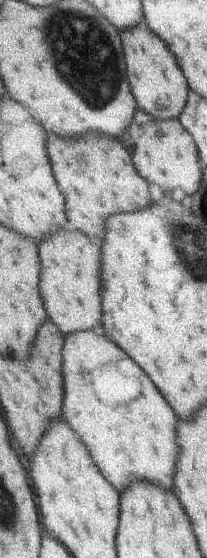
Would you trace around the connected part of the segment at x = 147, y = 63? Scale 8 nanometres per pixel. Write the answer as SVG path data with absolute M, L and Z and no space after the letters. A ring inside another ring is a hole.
M143 22L134 28L123 29L123 46L127 46L127 70L139 108L163 120L179 117L189 100L190 88L167 43Z

